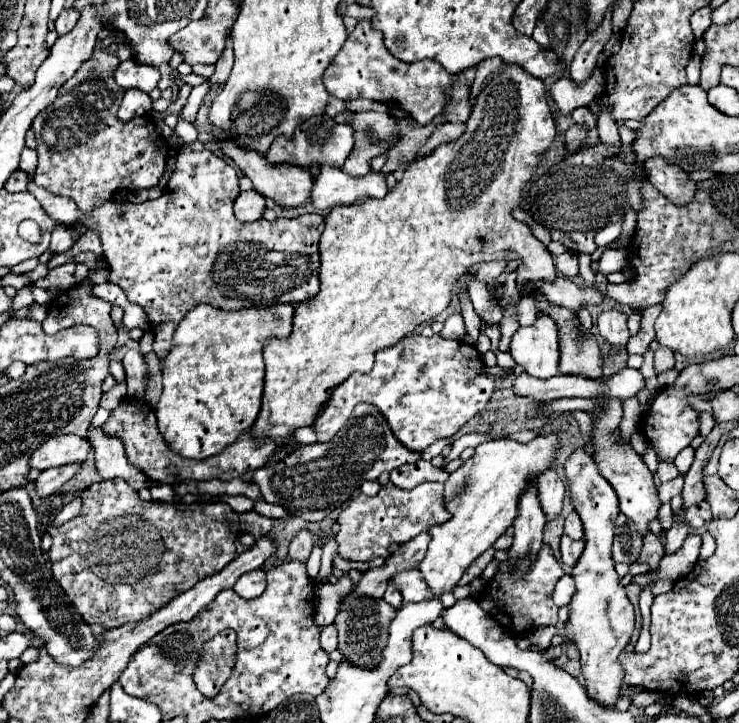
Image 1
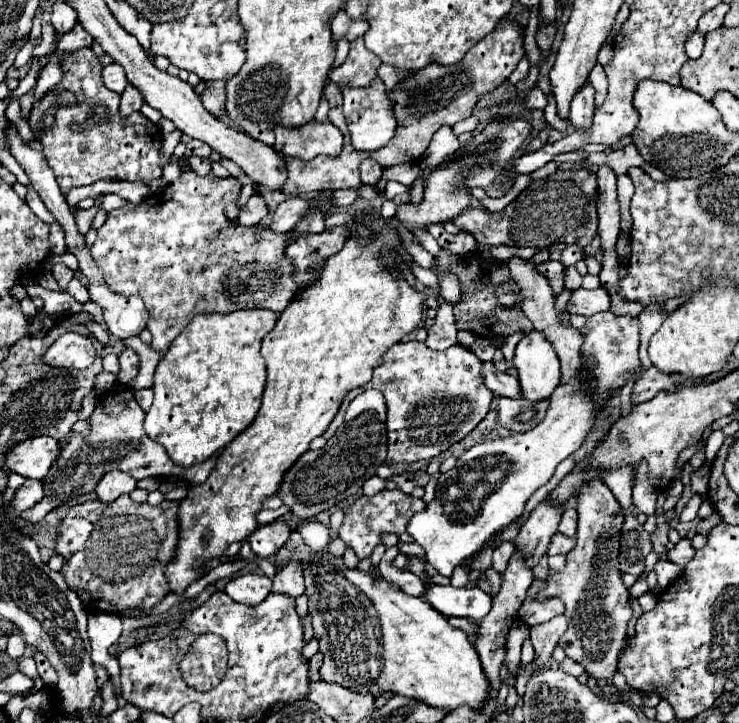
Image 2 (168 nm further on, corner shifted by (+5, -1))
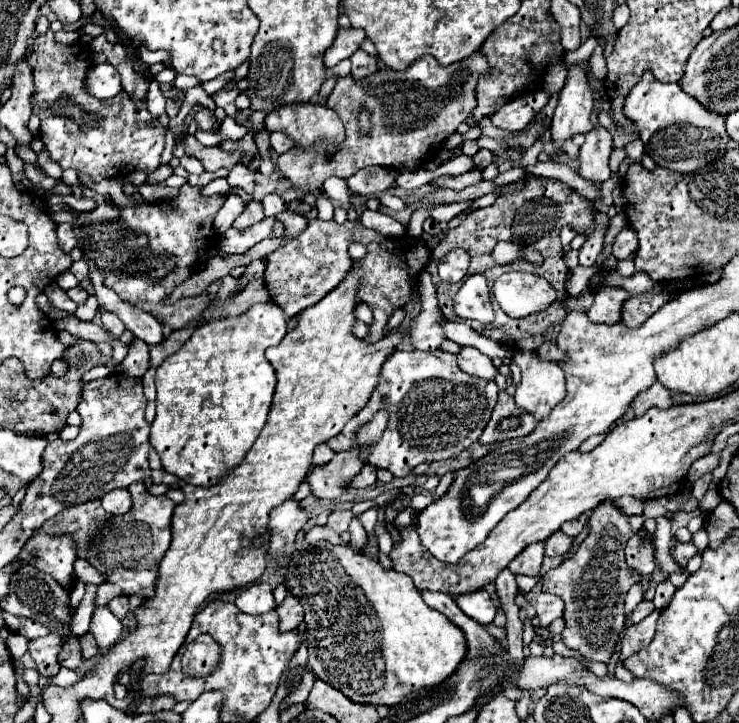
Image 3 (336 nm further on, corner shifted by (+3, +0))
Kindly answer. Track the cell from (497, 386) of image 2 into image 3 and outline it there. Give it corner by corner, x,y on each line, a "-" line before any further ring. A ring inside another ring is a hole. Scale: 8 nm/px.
462,347
460,349
458,367
464,373
474,375
474,377
482,377
482,379
494,379
494,375
496,375
496,367
492,365
492,359
474,347

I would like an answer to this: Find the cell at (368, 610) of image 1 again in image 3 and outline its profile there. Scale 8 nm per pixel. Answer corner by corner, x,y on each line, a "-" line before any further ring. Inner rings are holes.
304,539
296,543
294,551
290,551
288,555
282,553
276,559
276,567
284,569
282,579
284,585
288,589
290,595
294,595
296,599
300,599
302,607
304,607
304,621
306,621
306,631
308,631
308,665
314,671
316,677
320,677
322,681
326,681
328,685
336,687
338,691
342,691
350,701
354,703
362,703
362,705
398,705
400,699
404,699
408,693
422,689
422,687
432,687
438,685
440,681
444,681
444,677
450,677
450,673
454,673
456,665
464,659
466,653
466,641
464,641
464,633
462,629
456,629
456,625
452,625
452,621
448,621
448,617
444,617
440,611
428,607
420,595
420,591
416,589
414,581
406,575
406,573
398,573
394,569
384,569
380,565
378,559
374,557
366,557
364,553
354,553
348,545
332,545
328,541
318,541
318,543
306,543

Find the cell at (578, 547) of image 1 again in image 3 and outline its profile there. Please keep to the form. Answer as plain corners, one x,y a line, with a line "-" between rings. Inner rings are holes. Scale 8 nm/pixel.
556,531
554,535
550,535
546,541
544,541
544,545
546,545
546,555
548,557
560,557
560,555
564,555
564,553
568,553
570,551
570,547
572,547
572,537
568,537
566,533
562,533
562,531

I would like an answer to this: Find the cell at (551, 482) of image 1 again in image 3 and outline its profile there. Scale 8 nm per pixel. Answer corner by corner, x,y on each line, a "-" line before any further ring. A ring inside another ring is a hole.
534,543
530,547
526,547
510,565
508,569
514,575
538,575
540,573
540,565
544,559
544,543

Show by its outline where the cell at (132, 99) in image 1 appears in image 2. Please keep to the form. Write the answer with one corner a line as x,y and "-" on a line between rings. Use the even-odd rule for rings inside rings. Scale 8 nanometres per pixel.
128,86
128,88
124,90
124,94
122,94
122,100
120,100
120,114
126,118
126,116
130,116
132,112
138,112
142,104
144,104
142,94
140,94
134,86

